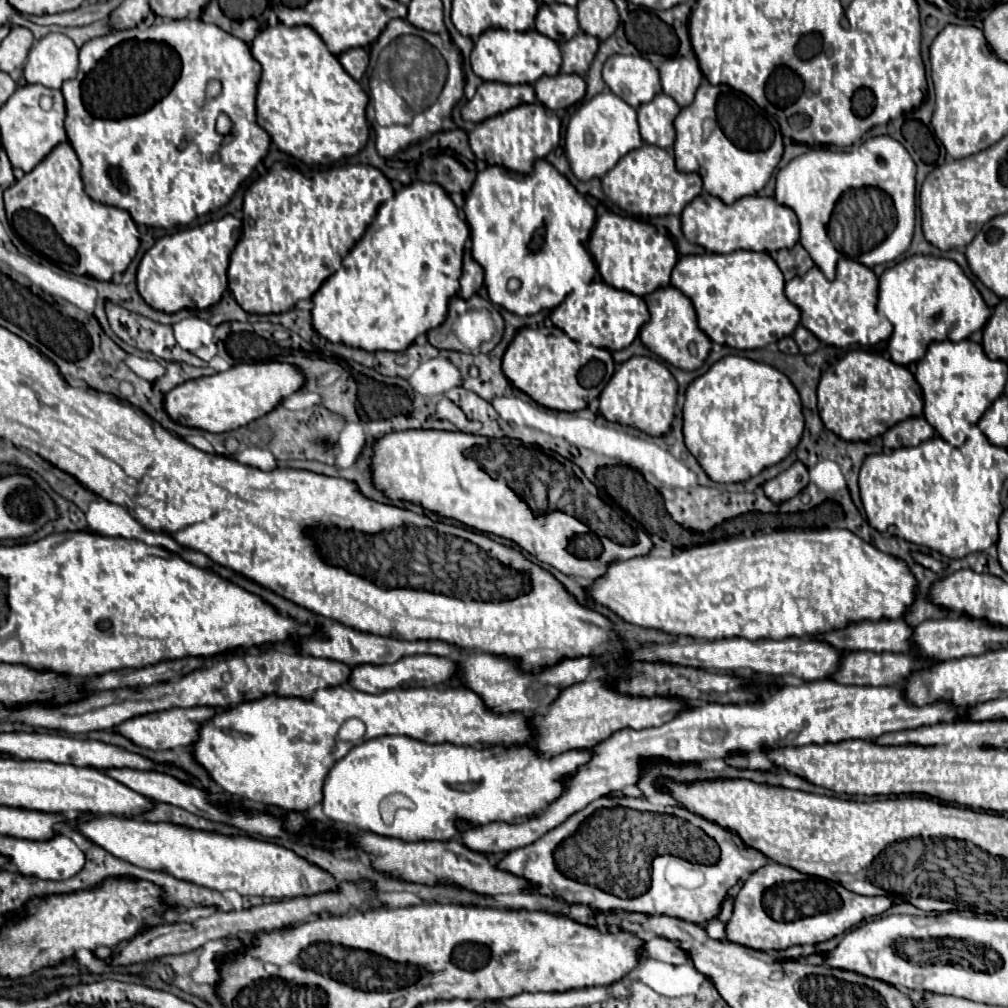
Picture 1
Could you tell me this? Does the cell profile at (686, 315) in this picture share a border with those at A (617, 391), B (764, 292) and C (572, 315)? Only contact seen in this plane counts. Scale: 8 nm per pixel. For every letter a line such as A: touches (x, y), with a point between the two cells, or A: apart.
A: touches (660, 360)
B: touches (694, 309)
C: touches (649, 316)

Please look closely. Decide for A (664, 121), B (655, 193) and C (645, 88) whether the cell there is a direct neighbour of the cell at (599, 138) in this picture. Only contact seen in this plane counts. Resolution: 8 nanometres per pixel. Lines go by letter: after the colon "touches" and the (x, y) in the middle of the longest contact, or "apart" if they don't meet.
A: touches (638, 126)
B: touches (621, 157)
C: touches (621, 98)

